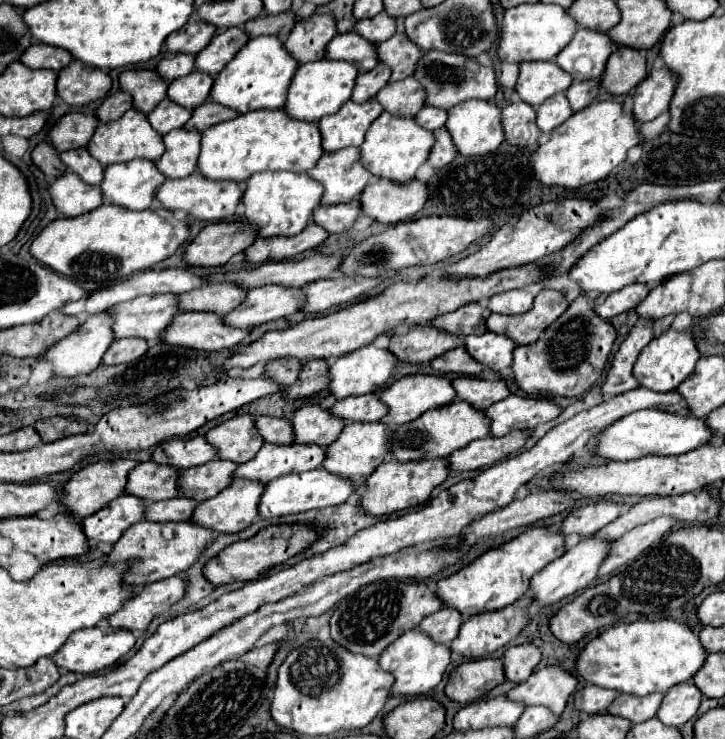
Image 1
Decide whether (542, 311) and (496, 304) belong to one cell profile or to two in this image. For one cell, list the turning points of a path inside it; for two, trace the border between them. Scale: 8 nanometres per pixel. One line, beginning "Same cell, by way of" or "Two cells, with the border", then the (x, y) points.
Two cells, with the border (492, 313), (509, 316), (527, 313), (533, 307), (536, 291)

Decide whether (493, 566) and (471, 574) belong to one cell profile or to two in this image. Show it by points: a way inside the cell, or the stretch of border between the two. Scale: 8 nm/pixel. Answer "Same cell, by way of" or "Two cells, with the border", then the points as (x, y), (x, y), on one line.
Same cell, by way of (482, 573)

